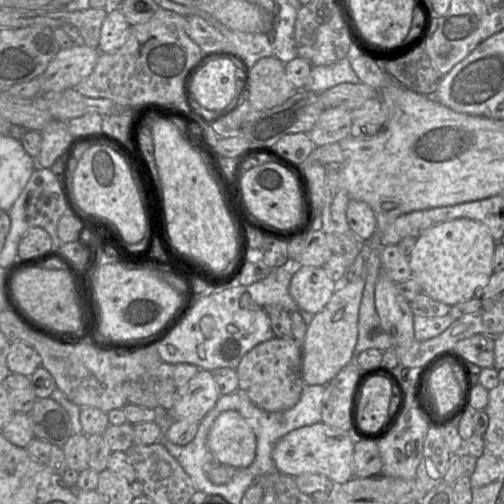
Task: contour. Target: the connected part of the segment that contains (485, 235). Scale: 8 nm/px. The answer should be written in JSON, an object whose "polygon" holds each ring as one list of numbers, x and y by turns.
{"polygon":[[458,218,433,225,416,238,415,246,408,257,412,277,419,283,423,293,435,301,449,306,474,298,475,291,485,286,493,270,493,258,496,241,488,227,476,220]]}

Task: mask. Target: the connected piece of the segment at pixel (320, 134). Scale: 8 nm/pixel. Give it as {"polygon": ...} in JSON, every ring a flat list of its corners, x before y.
{"polygon":[[325,108,308,135,315,147,340,142,350,136,351,124,352,110]]}

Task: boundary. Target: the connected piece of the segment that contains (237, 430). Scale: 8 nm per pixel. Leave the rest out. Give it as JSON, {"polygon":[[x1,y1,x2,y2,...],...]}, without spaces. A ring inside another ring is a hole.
{"polygon":[[234,410,225,411,216,418,207,445,215,461,232,468,247,468,256,456,256,436]]}

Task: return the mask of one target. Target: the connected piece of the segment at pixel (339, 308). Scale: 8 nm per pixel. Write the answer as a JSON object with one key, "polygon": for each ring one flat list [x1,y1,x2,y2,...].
{"polygon":[[360,276,337,289,324,308,313,315,302,346,302,378,305,384,326,385,342,368,353,361,364,287,365,276]]}

